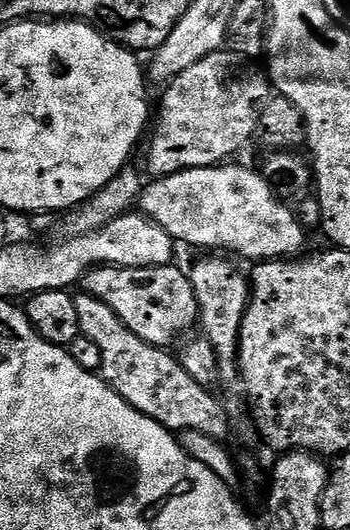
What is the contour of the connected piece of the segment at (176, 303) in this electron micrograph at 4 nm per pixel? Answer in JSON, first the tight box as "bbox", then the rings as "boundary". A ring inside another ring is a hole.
{"bbox":[81,263,200,349],"boundary":[[[166,263],[156,267],[95,267],[83,276],[81,287],[86,294],[110,305],[126,327],[137,333],[137,337],[154,347],[167,349],[172,346],[171,342],[174,344],[180,336],[190,332],[190,327],[199,319],[200,292],[192,276],[190,279],[175,266]]]}

